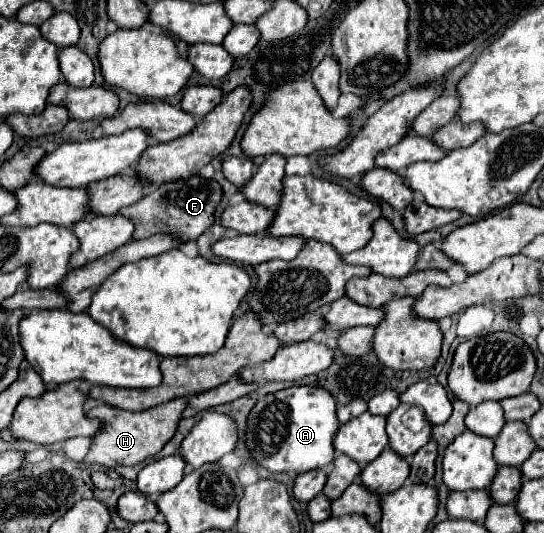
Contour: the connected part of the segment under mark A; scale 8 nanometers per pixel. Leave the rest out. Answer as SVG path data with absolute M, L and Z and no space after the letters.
M293 385L289 389L261 397L247 417L245 445L249 457L269 473L305 473L321 469L333 461L333 435L339 429L335 399L321 387Z

